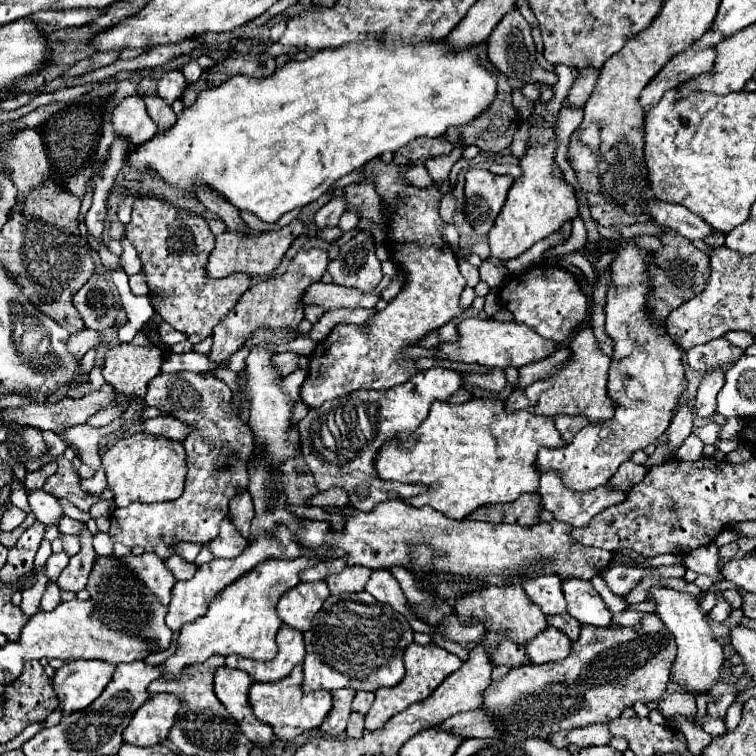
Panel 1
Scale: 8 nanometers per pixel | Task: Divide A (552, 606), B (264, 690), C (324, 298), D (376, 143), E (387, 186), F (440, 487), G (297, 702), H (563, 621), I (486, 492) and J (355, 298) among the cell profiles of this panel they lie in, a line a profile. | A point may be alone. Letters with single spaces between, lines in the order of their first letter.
A
B G
C J
D
E
F I
H

